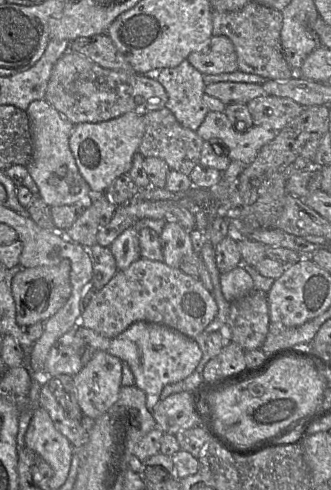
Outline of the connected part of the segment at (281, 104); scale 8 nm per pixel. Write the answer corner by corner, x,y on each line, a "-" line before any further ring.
265,95
247,103
254,125
263,125
278,132
297,117
303,106
296,101
274,95

